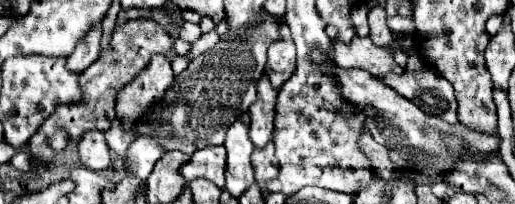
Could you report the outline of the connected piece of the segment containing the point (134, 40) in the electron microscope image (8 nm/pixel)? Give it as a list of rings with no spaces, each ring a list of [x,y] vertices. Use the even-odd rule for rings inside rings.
[[[149,18],[127,20],[123,24],[115,22],[109,46],[105,50],[101,50],[97,60],[81,74],[81,88],[85,88],[85,98],[87,98],[85,104],[75,104],[75,106],[73,104],[61,104],[41,124],[41,128],[29,138],[27,146],[29,146],[29,152],[33,156],[33,164],[31,164],[31,170],[27,172],[27,180],[39,178],[41,166],[47,166],[47,168],[55,166],[57,150],[53,150],[53,146],[51,146],[51,136],[57,130],[65,130],[67,138],[73,140],[73,142],[79,142],[85,132],[109,130],[111,122],[113,122],[113,116],[109,112],[113,112],[113,108],[115,108],[115,94],[127,82],[131,82],[143,68],[147,68],[147,64],[151,62],[151,54],[167,56],[171,48],[173,48],[173,38]],[[109,92],[113,92],[113,94],[109,94]]]

